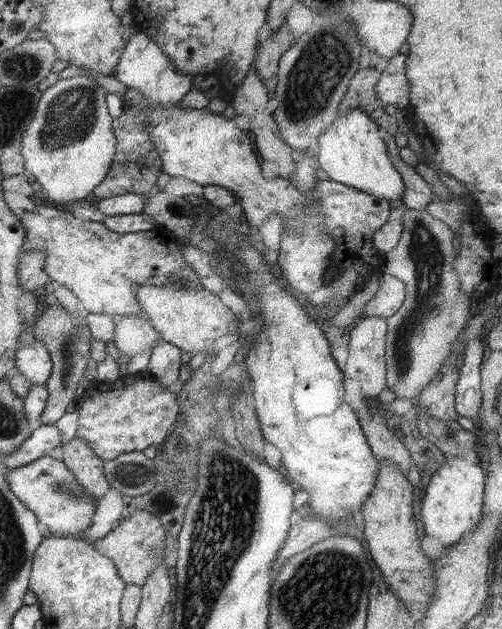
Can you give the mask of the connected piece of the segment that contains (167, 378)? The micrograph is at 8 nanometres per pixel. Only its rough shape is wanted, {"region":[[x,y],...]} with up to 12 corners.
{"region":[[173,344],[152,348],[148,371],[165,389],[175,391],[181,356]]}

